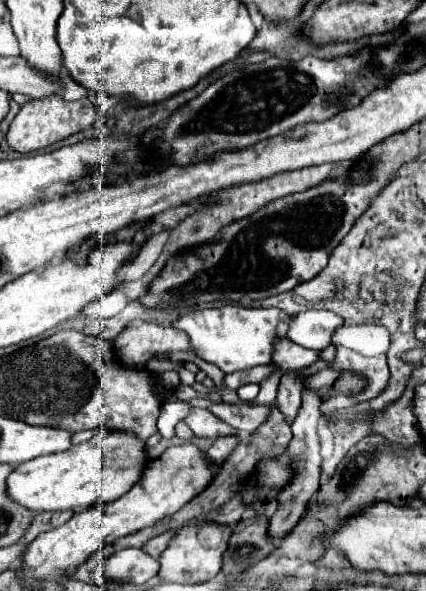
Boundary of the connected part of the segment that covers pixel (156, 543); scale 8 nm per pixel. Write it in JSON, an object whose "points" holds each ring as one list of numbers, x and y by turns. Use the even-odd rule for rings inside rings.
{"points":[[164,533,164,535,158,535,156,539,150,539,142,549,148,553,148,555,152,555,154,559,158,559,160,557,160,553,166,549,166,545,168,545,168,541,172,539,172,533]]}

